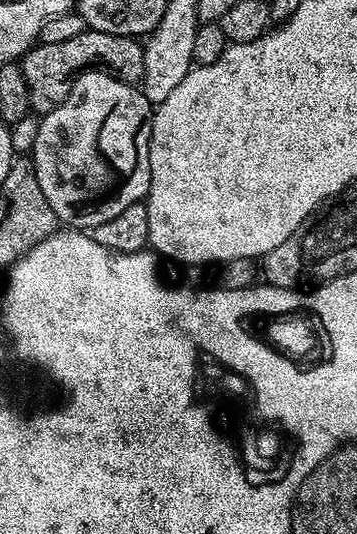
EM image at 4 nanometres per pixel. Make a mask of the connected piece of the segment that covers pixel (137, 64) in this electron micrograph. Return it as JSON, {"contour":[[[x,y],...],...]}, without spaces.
{"contour":[[[88,30],[75,34],[75,38],[68,42],[38,43],[19,60],[29,91],[29,107],[37,114],[55,110],[55,106],[67,98],[74,80],[86,70],[108,72],[126,84],[136,85],[143,74],[144,54],[145,49],[140,39]]]}

